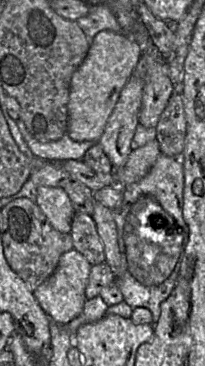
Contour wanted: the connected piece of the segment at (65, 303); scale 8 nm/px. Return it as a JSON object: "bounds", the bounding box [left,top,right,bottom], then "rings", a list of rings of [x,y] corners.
{"bounds":[33,249,92,325],"rings":[[[73,249],[60,257],[54,273],[33,291],[35,298],[51,320],[66,325],[82,314],[87,301],[85,290],[91,268],[92,265],[88,260]]]}

